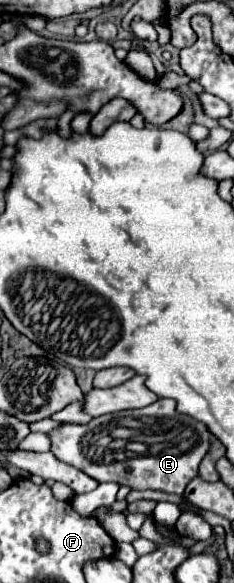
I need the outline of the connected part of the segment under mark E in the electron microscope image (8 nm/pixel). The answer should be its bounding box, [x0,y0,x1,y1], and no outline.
[50,398,210,496]

